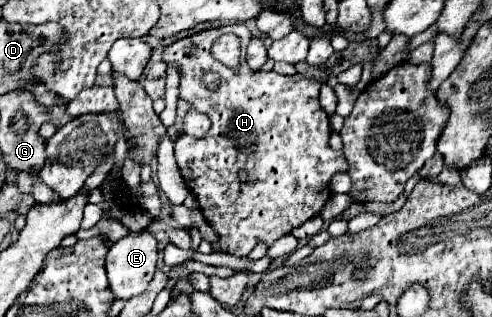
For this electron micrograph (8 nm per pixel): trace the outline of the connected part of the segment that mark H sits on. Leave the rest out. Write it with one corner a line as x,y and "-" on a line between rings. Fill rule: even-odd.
231,24
187,36
163,50
163,60
181,70
179,96
185,98
191,104
191,108
207,114
211,120
211,128
203,138
179,136
175,140
175,158
181,176
191,194
195,196
205,220
217,234
217,240
211,244
213,250
227,252
233,256
247,256
259,242
271,246
275,240
289,234
293,228
317,216
329,200
329,196
333,194
329,188
333,174
349,172
345,154
335,152
329,146
331,124
329,116
321,110
319,104
321,82
315,78
305,78
303,74
281,76
277,72
251,70
245,62
245,50
249,40
251,30
245,24
-
225,32
233,32
241,38
239,72
233,72
231,68
227,68
211,56
211,44
-
205,72
217,72
221,76
221,86
217,90
207,90
203,86
201,76
-
239,172
245,172
247,178
241,180

